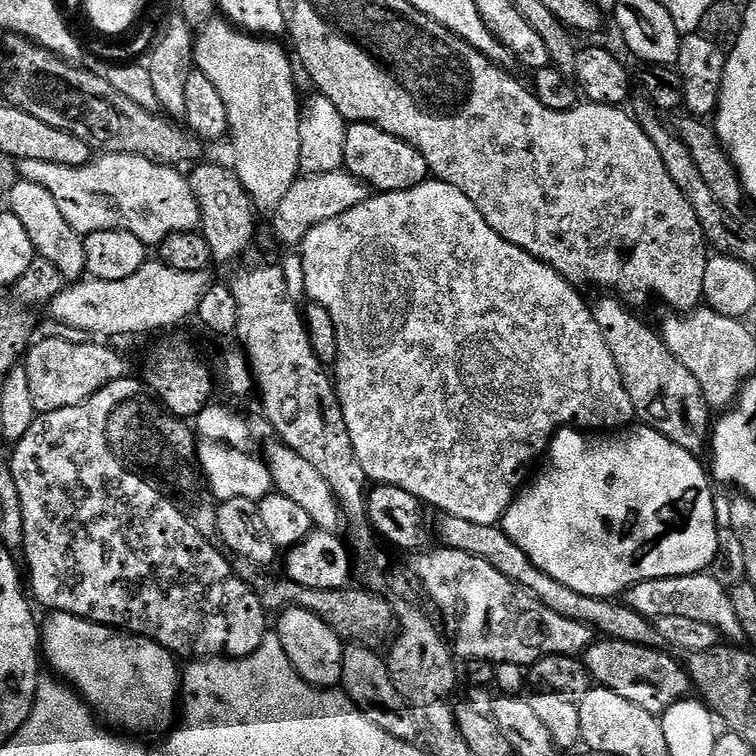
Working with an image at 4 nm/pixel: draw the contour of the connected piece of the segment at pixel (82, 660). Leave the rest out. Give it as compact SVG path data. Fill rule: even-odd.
M52 612L49 617L48 625L45 623L42 628L43 659L52 663L51 671L75 688L84 703L105 725L141 737L156 736L164 731L167 733L173 727L172 719L175 716L177 719L178 701L182 696L182 668L176 665L179 664L177 657L158 642L136 636L133 632L121 632L119 628L95 624L69 612Z

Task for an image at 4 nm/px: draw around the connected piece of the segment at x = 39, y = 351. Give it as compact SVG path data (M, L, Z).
M48 336L45 340L37 339L32 347L28 349L22 367L26 370L26 378L30 378L30 398L34 398L34 410L41 412L53 412L54 410L66 410L70 406L78 406L86 402L102 386L110 386L126 376L124 360L112 348L107 348L107 343L92 342L96 344L75 344L72 340L63 340L60 336Z

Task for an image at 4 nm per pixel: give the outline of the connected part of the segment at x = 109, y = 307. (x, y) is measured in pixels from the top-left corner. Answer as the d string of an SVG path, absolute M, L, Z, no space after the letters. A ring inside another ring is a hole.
M158 258L149 259L138 270L134 270L134 274L130 274L130 278L122 278L121 280L98 280L95 278L81 278L75 282L69 283L62 289L55 298L50 301L50 308L52 308L52 316L56 320L61 320L68 328L77 328L80 332L93 332L93 337L108 338L104 336L140 336L143 332L160 332L163 328L172 328L175 324L183 322L187 316L190 318L196 316L198 306L202 302L202 294L206 294L206 290L210 287L209 273L203 272L187 272L186 270L176 270L170 266L163 264Z

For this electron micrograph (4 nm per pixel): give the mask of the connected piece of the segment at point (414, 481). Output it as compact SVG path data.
M429 178L423 184L407 188L401 192L382 192L369 195L368 200L362 202L362 206L354 206L354 210L346 210L346 214L338 214L338 218L330 218L330 222L322 222L318 226L314 226L310 230L310 234L306 234L306 238L302 241L298 255L302 258L302 266L306 270L307 299L309 301L312 299L314 303L321 304L328 311L328 316L332 319L333 326L336 327L336 372L334 368L336 396L340 399L342 414L346 418L346 430L350 430L350 442L354 442L354 454L358 454L358 462L362 462L362 470L366 470L369 481L375 482L377 485L400 487L423 501L425 505L431 506L433 504L434 507L441 508L439 511L447 516L466 518L466 522L478 522L482 526L499 525L512 501L525 487L526 479L524 480L524 475L527 474L528 467L536 459L539 461L547 453L549 442L561 428L575 426L581 430L619 430L629 427L636 420L634 402L630 402L630 394L626 394L626 386L618 374L614 354L610 354L610 346L606 346L604 336L594 322L591 307L587 303L584 305L583 298L576 293L579 291L567 280L563 280L551 266L543 264L541 260L534 259L530 253L514 246L509 240L503 240L488 225L486 218L482 218L482 214L478 214L474 202L470 202L470 198L466 198L466 194L462 194L462 190L444 183L443 180Z

